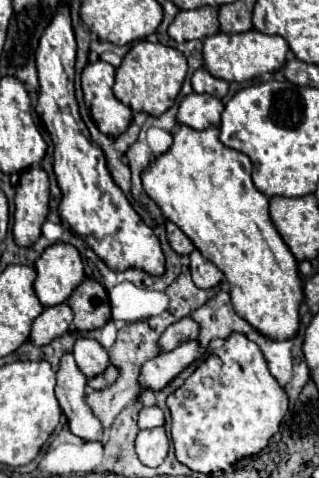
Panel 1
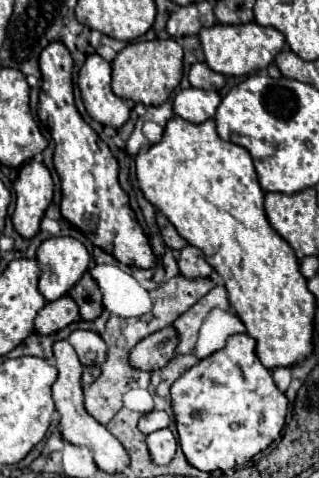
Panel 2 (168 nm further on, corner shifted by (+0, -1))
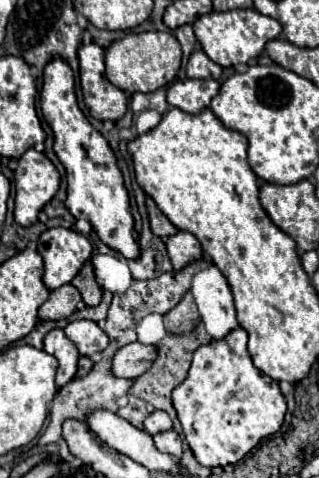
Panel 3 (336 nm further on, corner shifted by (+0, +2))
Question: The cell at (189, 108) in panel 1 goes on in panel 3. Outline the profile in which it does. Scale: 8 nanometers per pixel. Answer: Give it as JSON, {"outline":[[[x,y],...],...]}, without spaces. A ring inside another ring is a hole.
{"outline":[[[209,78],[209,80],[177,80],[169,86],[167,90],[167,102],[175,108],[181,108],[183,112],[189,114],[199,114],[203,108],[209,106],[211,98],[217,94],[219,82]]]}

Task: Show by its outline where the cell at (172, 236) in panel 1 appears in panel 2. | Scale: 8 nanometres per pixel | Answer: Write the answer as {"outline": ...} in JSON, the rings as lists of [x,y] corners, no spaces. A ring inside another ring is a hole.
{"outline":[[[157,213],[157,225],[159,225],[159,231],[161,231],[161,235],[163,235],[163,241],[165,241],[171,249],[181,251],[181,249],[187,245],[187,241],[177,233],[177,229],[169,223],[169,219],[167,219],[163,213]]]}

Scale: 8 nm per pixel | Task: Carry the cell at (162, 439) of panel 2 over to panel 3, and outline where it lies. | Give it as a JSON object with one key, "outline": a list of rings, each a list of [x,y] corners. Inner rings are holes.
{"outline":[[[167,430],[167,432],[155,434],[153,440],[155,440],[157,450],[161,450],[161,452],[165,452],[165,454],[171,454],[171,456],[175,456],[175,458],[181,458],[181,454],[183,454],[181,444],[183,444],[183,442],[181,442],[181,436],[179,436],[177,432]]]}

